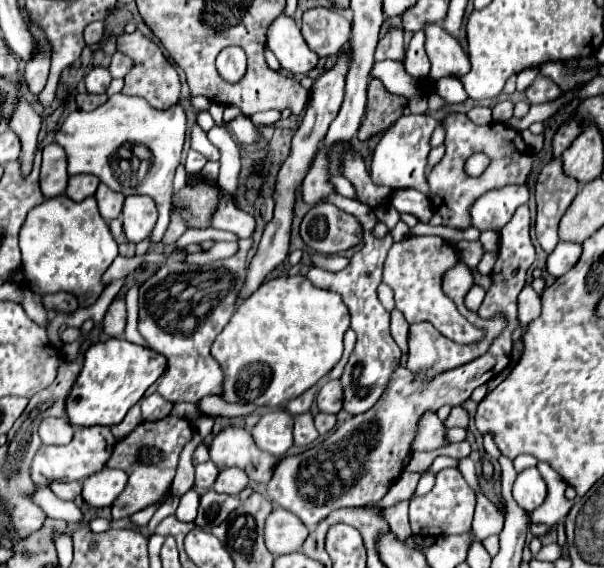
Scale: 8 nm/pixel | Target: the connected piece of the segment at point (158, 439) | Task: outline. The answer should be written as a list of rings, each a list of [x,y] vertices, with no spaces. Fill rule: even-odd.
[[[168,415],[160,421],[140,423],[128,437],[124,437],[116,443],[116,449],[108,461],[108,467],[126,471],[128,485],[126,485],[124,493],[112,503],[112,519],[114,521],[130,517],[136,511],[142,511],[150,505],[156,505],[170,493],[170,485],[176,475],[178,455],[180,455],[182,447],[188,441],[192,441],[192,437],[194,437],[194,429],[192,429],[190,421],[176,417],[176,415]]]

